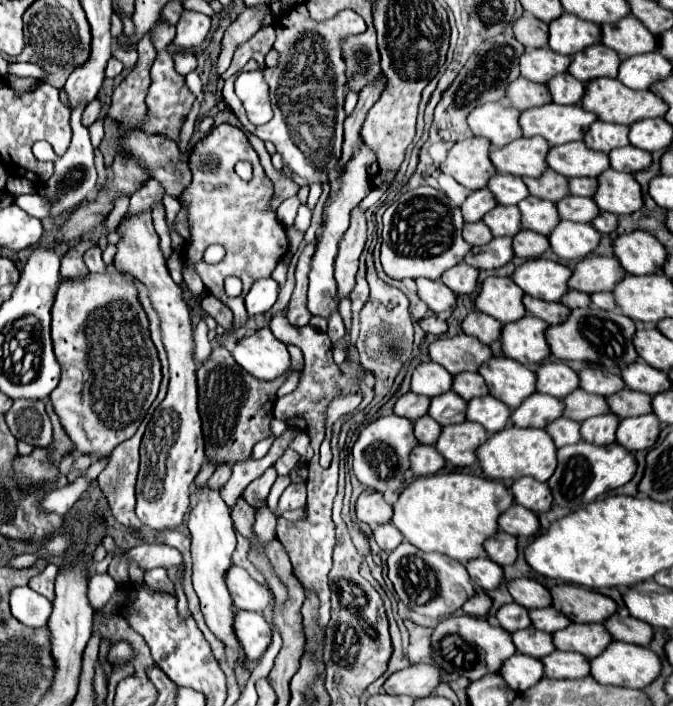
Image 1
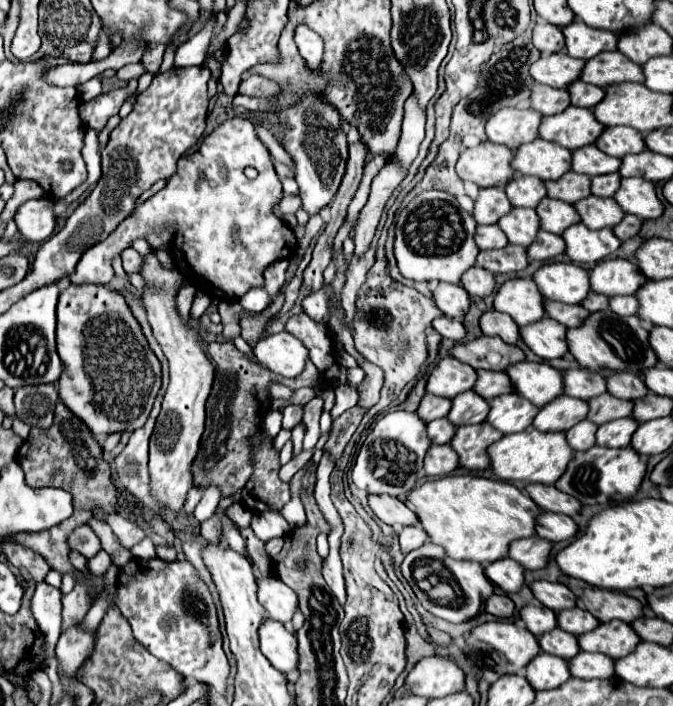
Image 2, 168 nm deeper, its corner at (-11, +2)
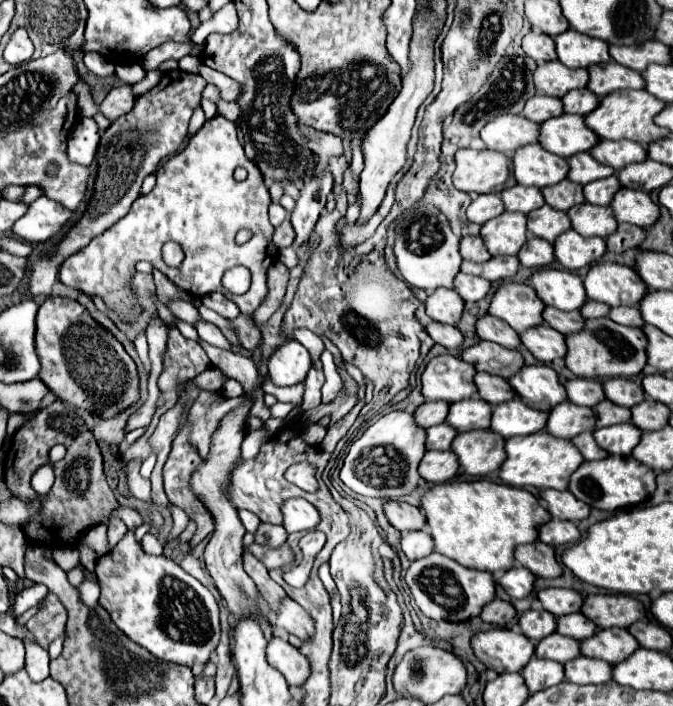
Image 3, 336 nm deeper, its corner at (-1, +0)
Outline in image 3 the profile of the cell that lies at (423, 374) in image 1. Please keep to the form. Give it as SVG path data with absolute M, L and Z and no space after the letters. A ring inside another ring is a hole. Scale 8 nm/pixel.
M455 356L431 358L421 374L425 400L445 400L449 404L473 398L477 386L473 382L475 366Z

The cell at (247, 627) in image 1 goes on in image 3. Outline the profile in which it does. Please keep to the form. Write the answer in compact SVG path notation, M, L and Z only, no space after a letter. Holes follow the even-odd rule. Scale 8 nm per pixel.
M273 638L267 646L267 660L273 668L277 668L289 686L301 686L311 674L309 660L293 648L289 642L283 642L281 638Z

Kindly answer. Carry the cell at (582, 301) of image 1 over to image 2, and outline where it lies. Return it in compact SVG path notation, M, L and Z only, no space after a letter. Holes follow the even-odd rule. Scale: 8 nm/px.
M589 292L587 298L581 302L585 306L585 310L589 312L599 312L599 310L605 310L609 306L609 298L603 296L603 294L597 294L597 292Z

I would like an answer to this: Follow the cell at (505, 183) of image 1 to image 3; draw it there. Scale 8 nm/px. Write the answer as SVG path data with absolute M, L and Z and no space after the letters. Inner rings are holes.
M513 186L513 188L505 188L501 192L501 200L505 204L505 210L509 212L523 212L529 214L531 210L537 210L545 204L543 194L539 188L533 186Z

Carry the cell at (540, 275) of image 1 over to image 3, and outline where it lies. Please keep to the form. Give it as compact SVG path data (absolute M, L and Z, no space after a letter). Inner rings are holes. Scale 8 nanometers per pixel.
M539 270L531 276L531 286L537 296L559 310L579 310L587 302L583 278L569 270Z

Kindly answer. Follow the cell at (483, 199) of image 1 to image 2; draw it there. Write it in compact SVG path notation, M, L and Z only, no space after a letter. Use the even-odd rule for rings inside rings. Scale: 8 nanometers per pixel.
M483 188L475 200L473 216L477 224L495 224L501 216L511 210L511 202L505 196L503 188Z

